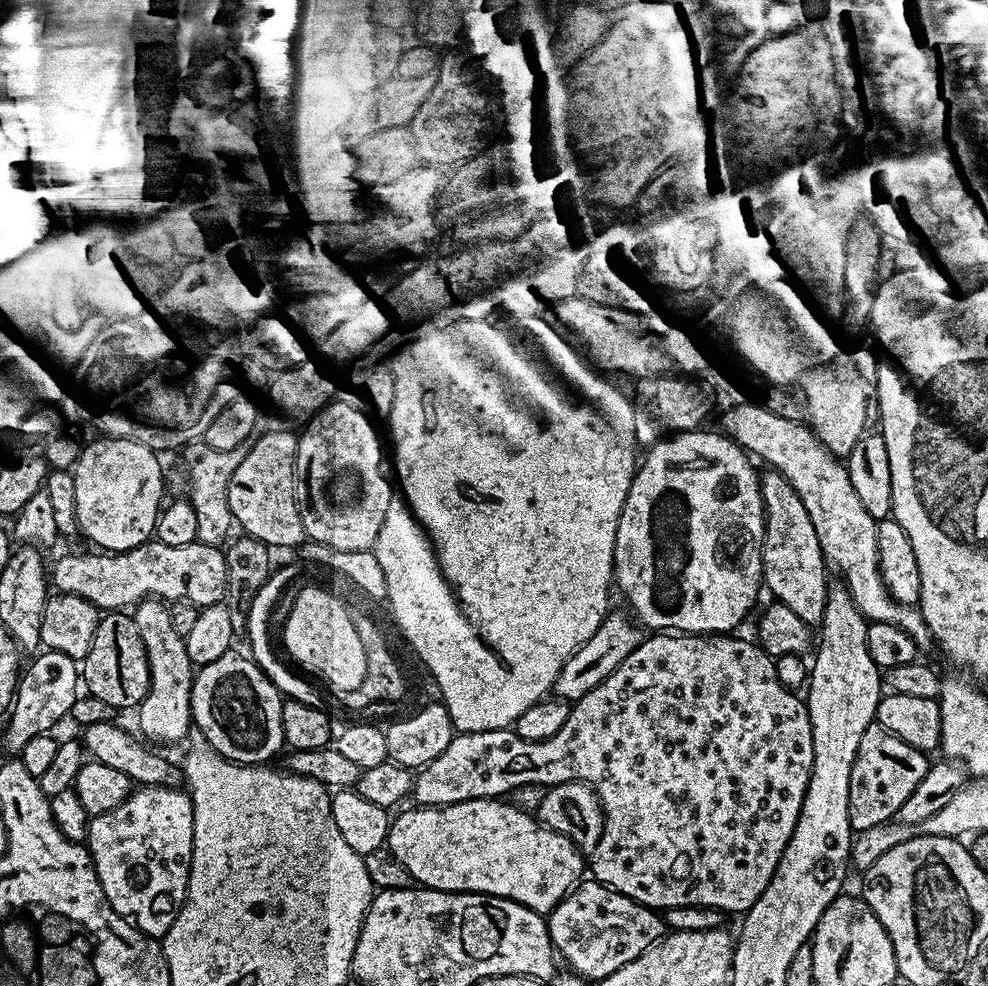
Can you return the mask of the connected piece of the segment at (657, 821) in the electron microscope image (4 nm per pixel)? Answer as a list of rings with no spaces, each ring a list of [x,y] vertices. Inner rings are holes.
[[[657,627],[636,647],[636,653],[610,679],[594,686],[594,690],[590,690],[586,698],[571,705],[566,727],[562,734],[558,734],[558,738],[554,738],[554,742],[550,742],[545,748],[531,748],[529,744],[522,742],[522,738],[518,738],[514,730],[495,728],[477,732],[457,731],[449,735],[442,750],[426,758],[426,762],[411,769],[405,777],[402,786],[404,804],[412,814],[433,812],[475,796],[500,794],[527,781],[559,782],[586,776],[603,788],[611,805],[608,837],[594,849],[594,876],[597,881],[610,884],[613,888],[672,914],[679,914],[694,906],[711,904],[715,908],[752,908],[758,898],[766,894],[774,878],[778,858],[782,858],[782,850],[794,830],[794,822],[798,818],[798,810],[802,806],[806,782],[812,769],[812,717],[809,709],[805,705],[803,708],[799,698],[788,689],[789,681],[780,672],[777,657],[774,652],[772,656],[771,651],[773,649],[767,643],[759,644],[754,637],[747,636],[744,630],[735,628]]]

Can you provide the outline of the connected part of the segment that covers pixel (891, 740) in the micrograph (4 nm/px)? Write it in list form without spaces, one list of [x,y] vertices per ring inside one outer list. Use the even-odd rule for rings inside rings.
[[[880,719],[866,726],[848,779],[848,813],[853,833],[872,832],[900,807],[903,809],[934,772],[932,760],[933,753],[925,745],[890,730]]]

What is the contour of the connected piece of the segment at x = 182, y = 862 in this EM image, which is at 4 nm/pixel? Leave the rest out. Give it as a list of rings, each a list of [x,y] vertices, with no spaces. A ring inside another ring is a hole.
[[[149,791],[147,794],[141,795],[139,799],[133,801],[129,808],[124,808],[121,812],[111,812],[108,816],[99,817],[99,819],[95,821],[90,843],[92,853],[96,855],[96,866],[100,870],[100,877],[104,883],[104,889],[112,905],[124,916],[128,917],[136,927],[142,929],[147,936],[153,938],[167,937],[174,926],[174,922],[178,922],[178,914],[184,908],[184,903],[190,890],[190,878],[192,877],[192,809],[189,801],[172,795],[168,791]]]

